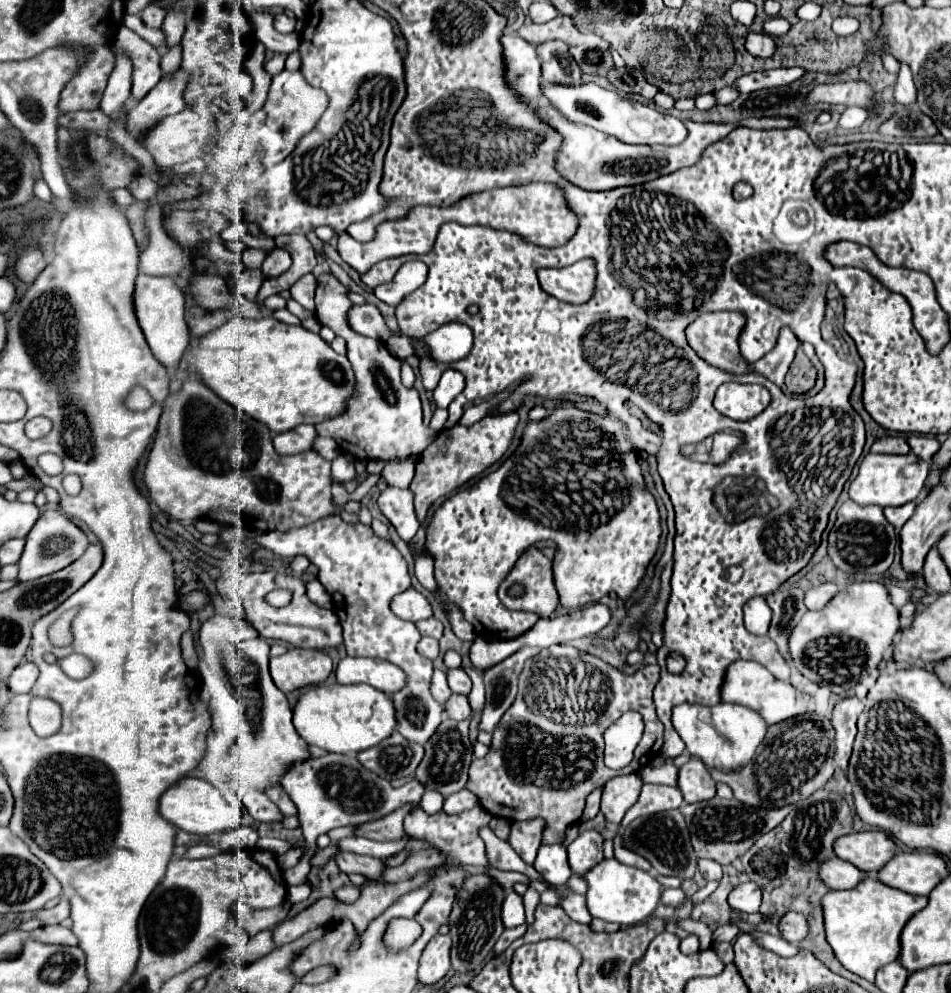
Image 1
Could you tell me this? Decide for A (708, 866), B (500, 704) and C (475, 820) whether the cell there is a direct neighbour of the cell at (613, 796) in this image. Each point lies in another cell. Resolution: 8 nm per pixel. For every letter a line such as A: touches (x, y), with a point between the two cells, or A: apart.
A: apart
B: apart
C: apart

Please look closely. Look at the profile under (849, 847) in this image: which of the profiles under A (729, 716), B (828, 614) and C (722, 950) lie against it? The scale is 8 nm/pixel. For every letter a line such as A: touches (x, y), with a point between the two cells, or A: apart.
A: apart
B: apart
C: apart

